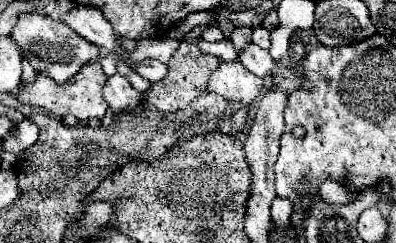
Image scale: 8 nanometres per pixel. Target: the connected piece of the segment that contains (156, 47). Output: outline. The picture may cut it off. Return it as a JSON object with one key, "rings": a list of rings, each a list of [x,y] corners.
{"rings":[[[163,37],[163,40],[139,40],[137,50],[127,56],[127,64],[131,68],[139,64],[146,58],[157,58],[161,62],[167,62],[173,52],[179,48],[179,40]]]}

